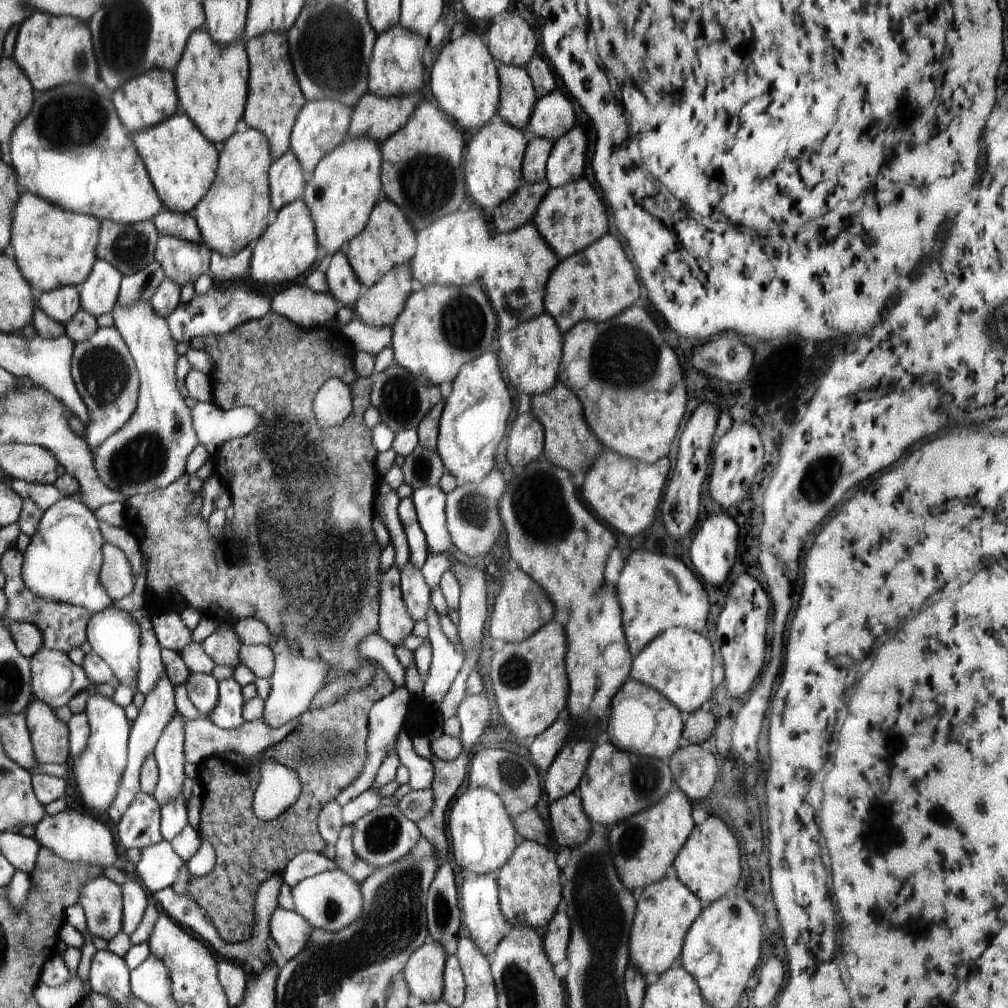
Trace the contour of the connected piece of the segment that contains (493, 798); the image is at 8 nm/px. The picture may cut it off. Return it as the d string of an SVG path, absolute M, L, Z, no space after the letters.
M471 785L454 803L448 818L455 862L470 875L492 875L500 871L517 848L518 835L500 797L489 788Z

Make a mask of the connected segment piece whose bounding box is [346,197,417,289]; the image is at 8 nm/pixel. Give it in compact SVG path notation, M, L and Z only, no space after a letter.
M382 197L374 206L368 225L358 236L354 236L348 248L347 260L352 266L361 285L370 288L390 272L395 265L409 264L413 261L417 248L417 233L409 224L400 208Z

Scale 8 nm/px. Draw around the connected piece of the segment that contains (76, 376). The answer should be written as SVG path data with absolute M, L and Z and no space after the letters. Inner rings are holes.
M114 326L99 327L88 340L75 344L70 370L76 391L84 400L84 404L86 404L86 408L90 412L90 422L88 422L86 438L84 440L86 440L90 452L92 452L106 438L121 430L124 424L132 417L132 414L134 414L139 396L140 378L138 370L124 340L120 337L118 330Z

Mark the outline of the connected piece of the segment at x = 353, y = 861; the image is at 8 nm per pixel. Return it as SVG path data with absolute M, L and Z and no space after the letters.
M353 826L342 828L338 842L334 844L336 857L334 862L338 864L338 870L346 872L355 882L362 884L366 878L369 878L375 872L375 866L359 860L353 852Z

